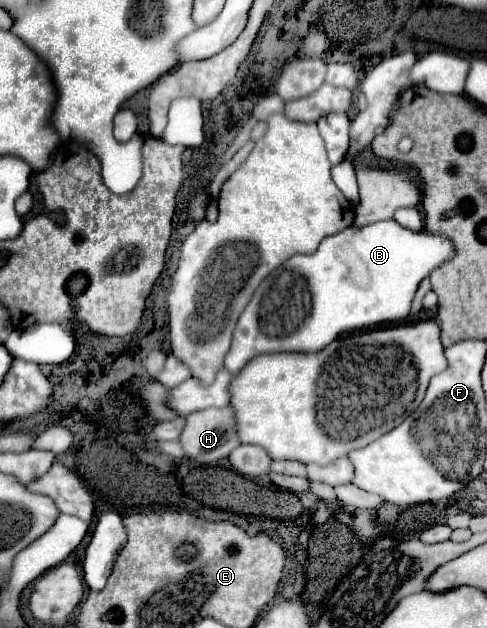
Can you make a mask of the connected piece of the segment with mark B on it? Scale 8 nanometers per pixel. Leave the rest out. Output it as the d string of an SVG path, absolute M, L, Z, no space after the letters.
M395 220L375 222L363 228L347 228L327 236L315 254L297 254L289 260L297 274L305 276L313 310L309 318L289 336L267 338L259 328L259 300L253 300L241 314L225 368L239 374L243 366L265 352L315 352L331 344L339 334L371 328L377 324L405 320L419 284L439 266L455 256L453 242L429 230L413 232Z

